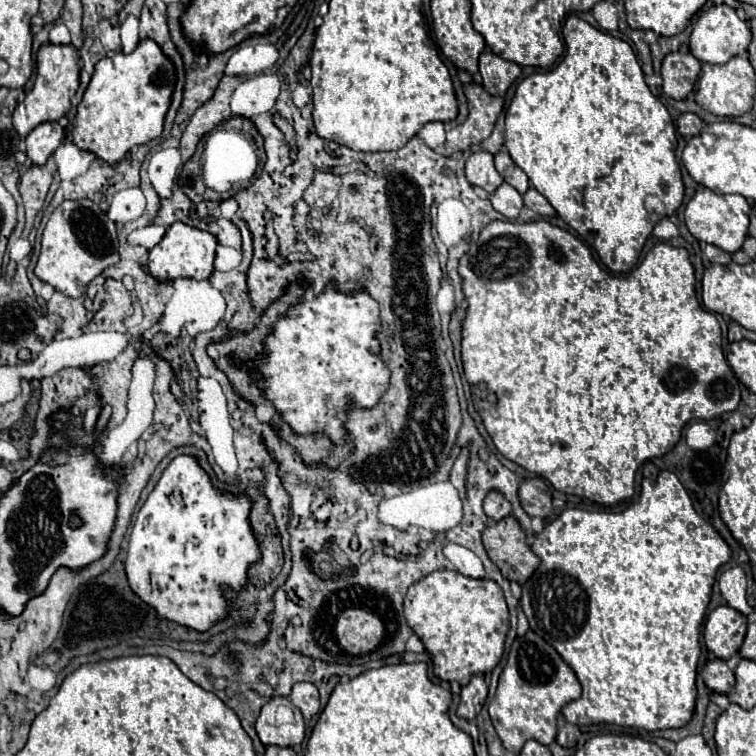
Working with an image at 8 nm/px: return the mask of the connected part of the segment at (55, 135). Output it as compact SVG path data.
M47 121L37 125L25 139L27 157L35 165L45 165L49 155L59 147L61 139L63 139L63 127L57 121Z

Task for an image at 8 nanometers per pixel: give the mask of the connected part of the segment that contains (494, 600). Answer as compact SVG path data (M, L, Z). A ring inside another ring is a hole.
M433 571L409 587L405 619L425 643L435 677L443 681L457 681L463 687L473 675L491 673L501 661L509 611L495 581L471 579L457 571Z

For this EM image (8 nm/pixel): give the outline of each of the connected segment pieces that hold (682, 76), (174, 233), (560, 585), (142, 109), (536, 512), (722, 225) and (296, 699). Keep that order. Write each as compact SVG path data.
M667 53L661 63L661 77L663 77L663 91L673 99L685 99L699 77L701 63L693 53Z
M181 221L173 223L159 245L149 251L149 265L147 271L157 277L159 281L171 281L175 277L191 277L191 279L207 279L213 273L217 241L213 233L195 229Z
M661 471L657 479L652 481L644 478L641 483L641 497L637 503L628 506L625 511L614 513L610 511L586 511L583 509L565 509L555 521L545 525L545 529L535 537L533 541L533 553L541 559L539 567L535 569L533 577L529 577L521 585L521 609L529 621L531 631L535 631L539 637L543 637L563 659L565 663L575 671L583 695L563 707L563 715L573 725L595 725L595 723L613 723L623 727L637 727L647 731L657 729L671 729L671 727L683 727L689 723L695 699L697 699L697 659L701 653L699 637L701 637L701 625L705 619L711 587L715 581L717 569L729 561L731 549L723 541L723 537L707 523L703 517L699 517L693 509L691 497L687 495L681 481L671 471Z
M151 39L139 41L133 53L115 53L95 65L91 83L77 107L73 143L97 155L97 159L115 165L133 147L143 145L163 131L163 119L171 103L175 73L171 61Z
M541 477L527 479L519 485L519 499L529 517L549 517L553 511L551 491Z
M699 187L685 207L685 225L697 241L717 245L723 251L733 253L743 245L747 237L749 203L741 195L719 195L707 187Z
M297 683L289 695L291 703L301 709L303 717L309 721L313 715L319 713L319 693L313 683Z

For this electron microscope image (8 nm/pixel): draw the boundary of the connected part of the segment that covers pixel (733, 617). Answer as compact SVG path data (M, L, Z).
M719 605L713 609L705 621L703 637L707 649L727 661L733 653L739 651L747 633L747 619L729 605Z

